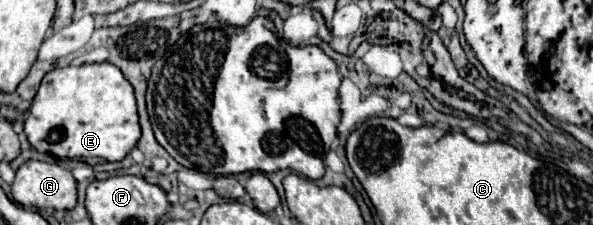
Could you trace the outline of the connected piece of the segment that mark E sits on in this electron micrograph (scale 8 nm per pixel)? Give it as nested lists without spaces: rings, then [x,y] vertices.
[[[111,62],[55,68],[45,74],[25,120],[31,146],[55,158],[87,164],[121,162],[139,142],[141,126],[131,82]]]

